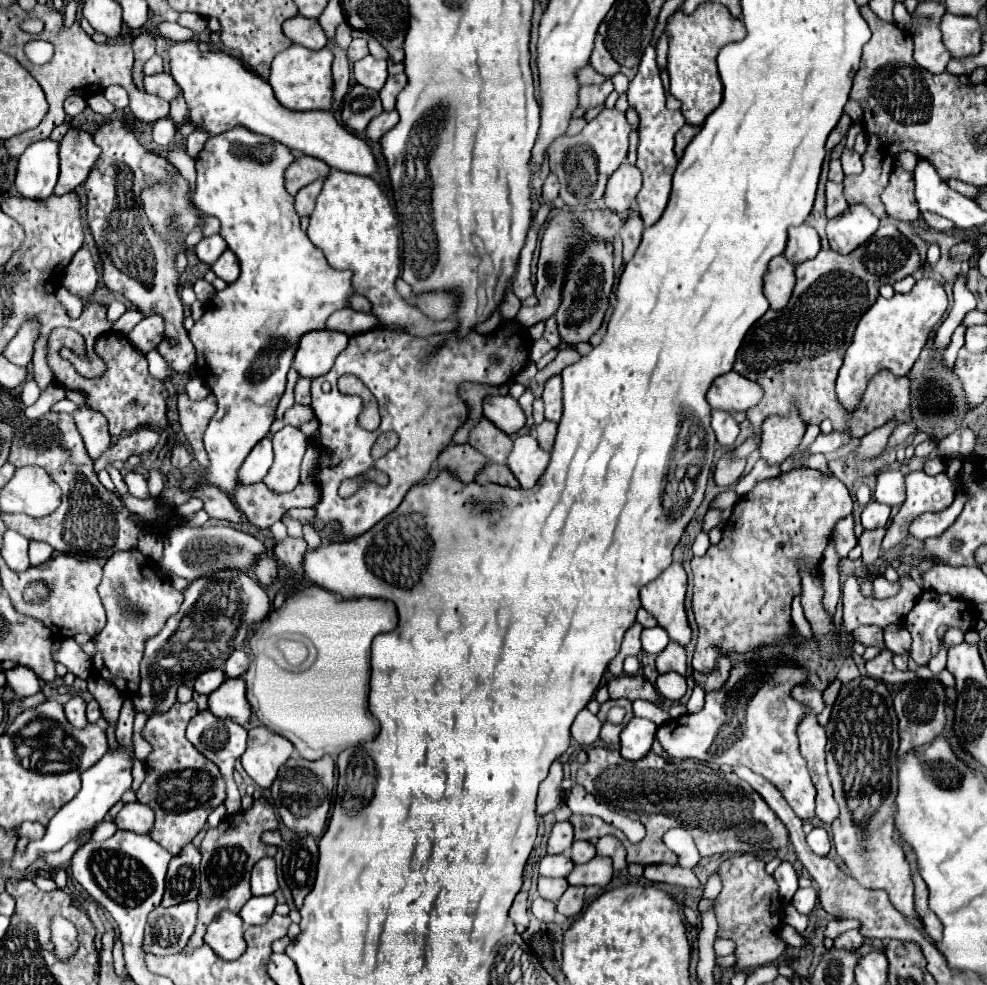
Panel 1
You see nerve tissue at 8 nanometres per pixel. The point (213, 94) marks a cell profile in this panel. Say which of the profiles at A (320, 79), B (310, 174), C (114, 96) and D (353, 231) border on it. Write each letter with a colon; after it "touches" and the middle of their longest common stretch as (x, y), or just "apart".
A: touches (287, 107)
B: touches (319, 159)
C: apart
D: touches (351, 172)

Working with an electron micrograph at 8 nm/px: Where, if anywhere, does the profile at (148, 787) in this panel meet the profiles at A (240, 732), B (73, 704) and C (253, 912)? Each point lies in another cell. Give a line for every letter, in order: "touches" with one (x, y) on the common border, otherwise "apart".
A: touches (205, 756)
B: apart
C: apart

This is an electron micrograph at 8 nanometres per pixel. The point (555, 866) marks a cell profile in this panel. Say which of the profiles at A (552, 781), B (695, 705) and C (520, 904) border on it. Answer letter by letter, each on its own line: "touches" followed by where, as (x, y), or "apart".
A: apart
B: apart
C: apart

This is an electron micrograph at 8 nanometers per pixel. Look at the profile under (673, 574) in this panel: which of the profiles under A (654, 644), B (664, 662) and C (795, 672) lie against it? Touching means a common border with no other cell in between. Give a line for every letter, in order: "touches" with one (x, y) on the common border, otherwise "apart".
A: touches (665, 631)
B: touches (678, 643)
C: apart

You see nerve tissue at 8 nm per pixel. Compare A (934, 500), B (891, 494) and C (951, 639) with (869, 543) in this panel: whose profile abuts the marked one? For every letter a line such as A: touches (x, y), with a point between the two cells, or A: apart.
A: touches (881, 541)
B: apart
C: apart

